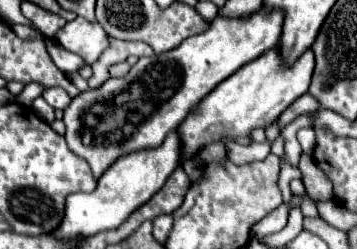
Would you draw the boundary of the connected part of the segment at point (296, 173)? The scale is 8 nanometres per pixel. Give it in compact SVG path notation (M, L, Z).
M285 162L285 168L282 168L280 180L278 182L284 203L289 202L293 196L289 184L294 179L302 179L300 169L298 167L290 166L287 162Z

